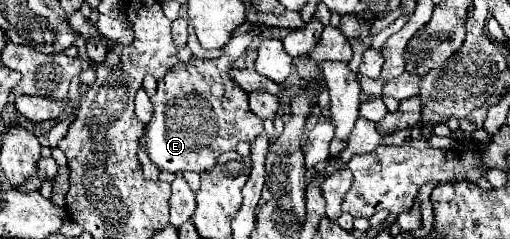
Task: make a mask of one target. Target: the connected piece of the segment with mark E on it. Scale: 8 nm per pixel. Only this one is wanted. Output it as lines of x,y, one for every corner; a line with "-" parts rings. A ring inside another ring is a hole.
258,32
234,37
218,59
202,61
190,57
190,61
178,63
158,81
158,91
152,97
154,117
148,123
144,137
146,151
160,171
210,171
224,151
234,151
240,141
252,143
256,135
262,133
262,119
252,115
248,93
228,77
228,67
246,51

